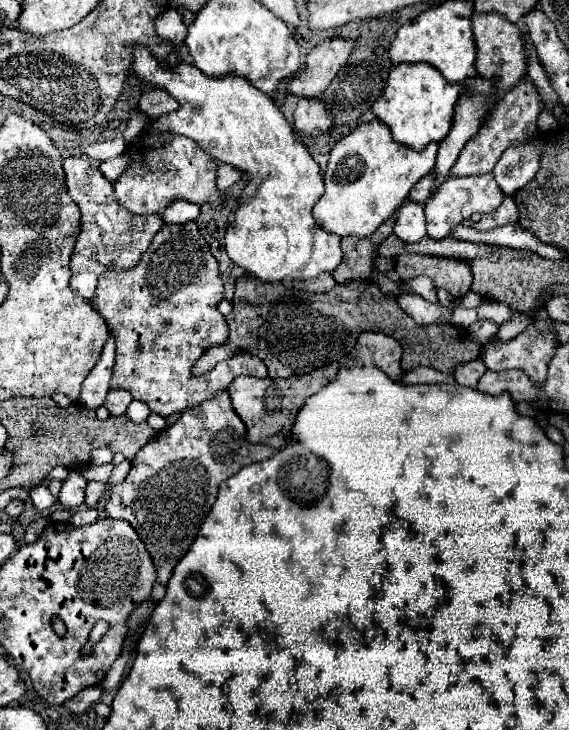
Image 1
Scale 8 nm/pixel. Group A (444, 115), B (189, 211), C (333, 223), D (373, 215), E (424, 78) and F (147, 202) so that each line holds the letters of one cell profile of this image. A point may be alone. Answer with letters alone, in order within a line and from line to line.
A E
B
C D
F

